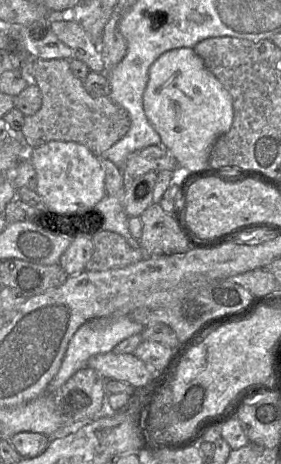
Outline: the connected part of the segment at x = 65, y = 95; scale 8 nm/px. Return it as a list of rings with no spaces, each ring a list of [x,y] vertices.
[[[33,59],[32,77],[42,95],[41,108],[31,116],[25,116],[20,138],[27,150],[37,148],[49,141],[72,141],[87,147],[97,157],[122,139],[130,129],[127,111],[109,96],[92,96],[70,69],[70,60]]]

